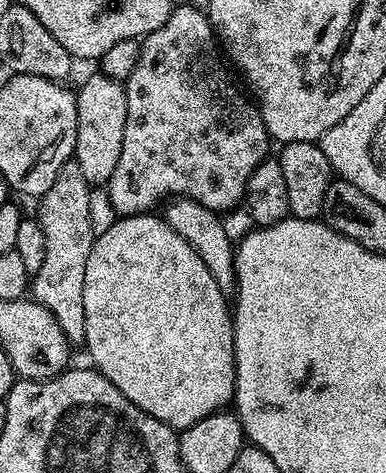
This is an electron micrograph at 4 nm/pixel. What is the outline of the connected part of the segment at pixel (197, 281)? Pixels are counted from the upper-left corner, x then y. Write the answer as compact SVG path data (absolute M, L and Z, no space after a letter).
M154 212L127 214L119 217L106 232L95 237L92 252L88 252L88 265L84 268L84 349L94 361L91 362L93 369L112 380L112 384L116 384L116 388L120 388L120 392L124 392L124 396L136 404L136 408L148 412L148 416L168 424L176 432L181 432L204 420L204 416L225 411L234 401L234 320L227 295L216 288L216 280L212 280L212 272L208 272L208 264L196 256L192 244L188 244L180 232L173 230L165 217L158 215L157 218L156 215Z

